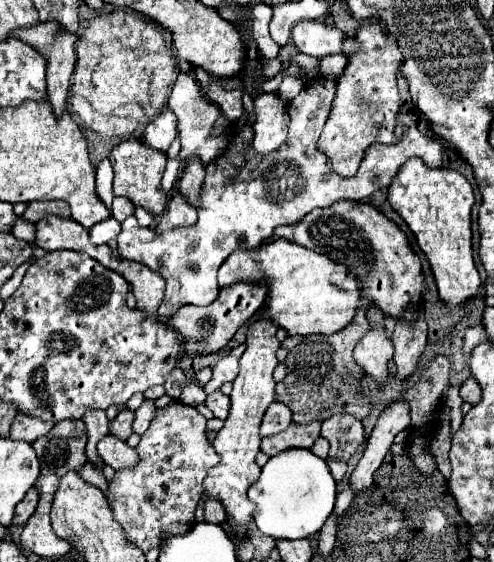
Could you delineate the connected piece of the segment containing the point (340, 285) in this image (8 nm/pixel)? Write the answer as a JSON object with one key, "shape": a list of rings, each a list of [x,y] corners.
{"shape":[[[284,239],[274,241],[270,245],[258,247],[258,249],[246,249],[246,251],[234,251],[220,267],[218,271],[218,283],[220,287],[232,285],[240,279],[248,279],[248,281],[264,281],[264,277],[268,279],[268,315],[274,323],[278,323],[280,327],[284,327],[288,331],[288,335],[332,335],[340,329],[344,329],[352,317],[354,311],[360,305],[360,285],[358,285],[358,277],[354,273],[348,273],[348,269],[342,263],[336,263],[332,259],[328,259],[326,255],[314,253],[310,249],[304,249],[296,243],[288,243]]]}

